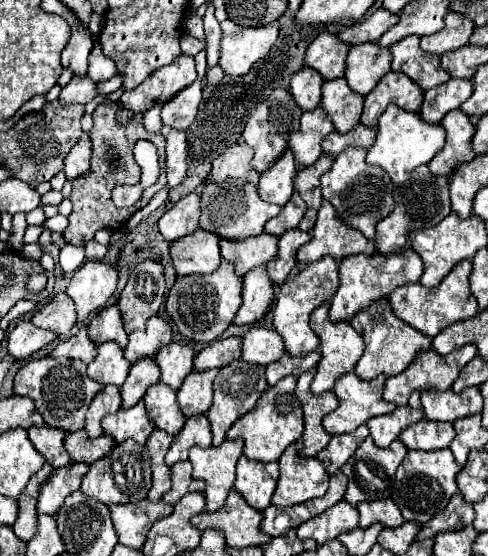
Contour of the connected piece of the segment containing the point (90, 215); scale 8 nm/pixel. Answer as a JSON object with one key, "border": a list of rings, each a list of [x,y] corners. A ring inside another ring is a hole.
{"border":[[[120,102],[118,104],[112,104],[112,106],[106,106],[106,104],[100,104],[96,106],[96,110],[92,112],[92,118],[94,118],[94,128],[90,130],[90,138],[92,138],[92,168],[88,174],[80,176],[78,180],[72,182],[72,204],[74,204],[74,212],[70,214],[68,218],[68,228],[64,230],[66,232],[66,242],[68,244],[74,244],[74,246],[80,246],[80,244],[86,244],[88,240],[94,238],[94,234],[102,228],[108,228],[108,230],[120,230],[126,220],[140,208],[144,208],[150,198],[162,190],[166,186],[166,172],[164,172],[164,160],[166,160],[166,152],[164,152],[164,136],[162,134],[150,134],[146,128],[142,128],[140,124],[140,118],[142,114],[134,114],[134,118],[130,120],[130,124],[122,126],[116,122],[116,112],[120,108]],[[138,140],[150,140],[156,148],[158,148],[158,156],[160,156],[160,176],[158,180],[144,190],[142,194],[142,200],[132,206],[132,208],[116,208],[112,198],[110,198],[110,192],[116,188],[116,186],[122,186],[122,184],[138,184],[140,182],[140,166],[136,164],[134,160],[134,144]]]}

